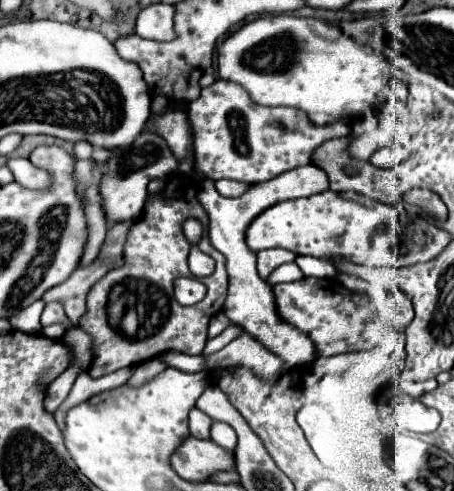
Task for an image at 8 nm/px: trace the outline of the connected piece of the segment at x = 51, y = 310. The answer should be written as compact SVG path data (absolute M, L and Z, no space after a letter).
M47 303L47 305L45 305L45 309L43 309L41 325L45 327L45 325L53 325L53 323L61 323L61 325L65 325L65 329L67 329L67 331L75 327L75 325L69 321L67 313L63 311L61 303Z

